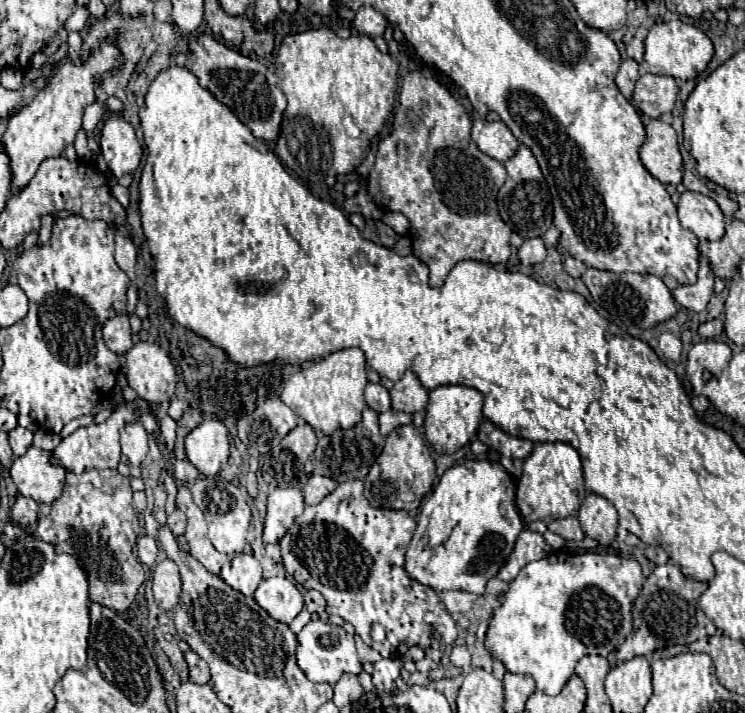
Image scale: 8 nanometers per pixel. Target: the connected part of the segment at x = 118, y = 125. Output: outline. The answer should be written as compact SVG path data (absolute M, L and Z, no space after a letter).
M115 115L109 117L109 121L103 125L99 145L101 145L103 157L105 157L107 165L109 165L109 171L111 171L117 179L121 179L123 175L131 175L131 173L139 167L139 163L141 163L143 147L141 147L141 143L139 143L133 127L131 127L123 117L115 117Z

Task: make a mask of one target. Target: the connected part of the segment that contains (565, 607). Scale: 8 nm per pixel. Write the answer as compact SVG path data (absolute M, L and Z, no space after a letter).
M553 551L547 557L525 565L521 573L509 583L501 607L489 621L485 645L493 657L503 661L507 671L531 675L539 691L557 695L573 677L573 669L581 657L593 653L607 657L625 641L625 637L631 633L631 607L641 591L643 581L645 577L635 559L593 551Z

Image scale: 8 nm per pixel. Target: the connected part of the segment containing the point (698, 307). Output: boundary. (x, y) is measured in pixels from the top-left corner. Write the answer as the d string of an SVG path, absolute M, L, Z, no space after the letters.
M701 257L697 283L695 285L679 285L671 293L681 307L685 307L689 311L703 311L713 295L713 279L715 279L715 275L709 267L709 261L705 257Z

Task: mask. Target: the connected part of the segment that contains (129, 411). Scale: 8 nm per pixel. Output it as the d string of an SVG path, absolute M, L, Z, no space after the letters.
M141 397L135 401L125 401L121 407L117 407L111 417L103 423L93 423L89 427L81 427L69 437L65 437L57 449L53 451L53 463L73 471L73 473L83 473L83 469L115 469L119 463L119 429L131 421L139 421L141 413L155 415L155 407Z

